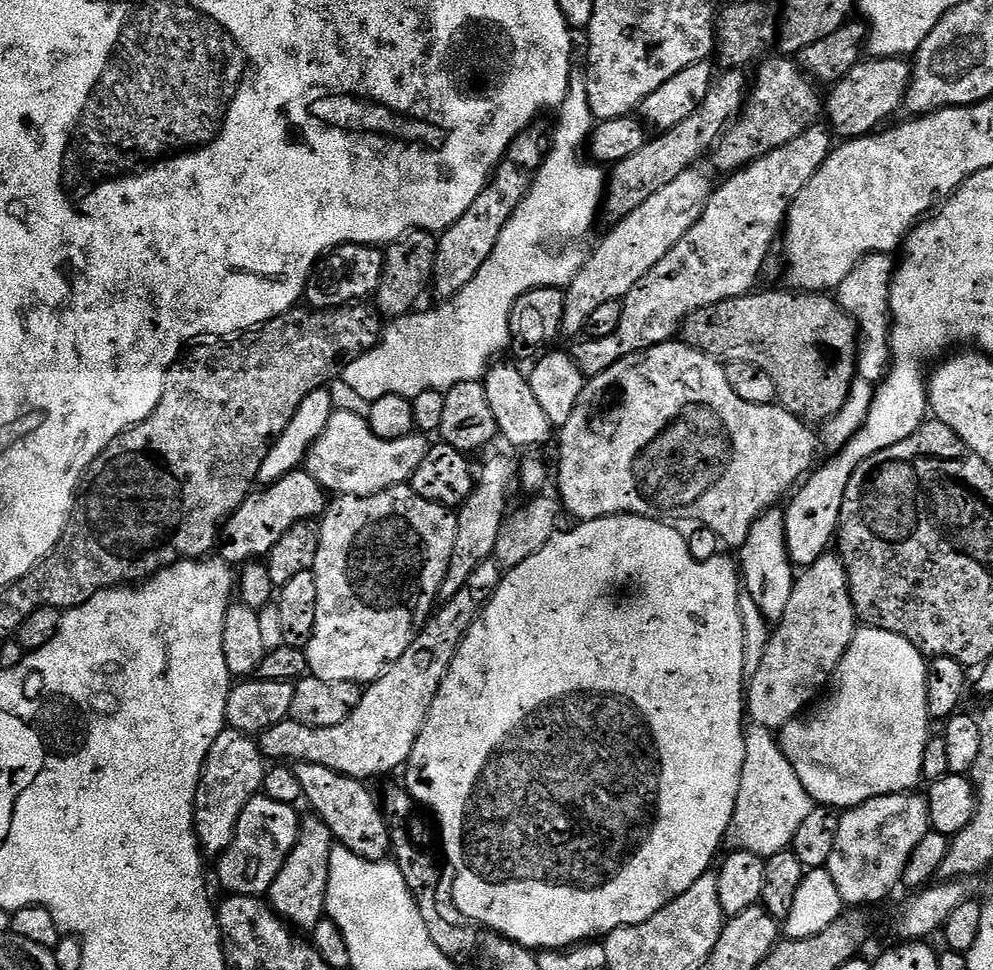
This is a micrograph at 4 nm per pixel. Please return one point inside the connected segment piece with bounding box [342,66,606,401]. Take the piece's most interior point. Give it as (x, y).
(542, 246)

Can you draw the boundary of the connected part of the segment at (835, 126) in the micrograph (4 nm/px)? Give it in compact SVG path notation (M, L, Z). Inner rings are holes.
M865 58L861 60L858 66L854 66L854 70L850 70L850 74L846 74L846 78L831 85L829 92L832 93L826 96L827 127L841 141L873 135L877 129L889 123L887 120L896 111L898 113L901 111L911 78L912 64L907 59Z

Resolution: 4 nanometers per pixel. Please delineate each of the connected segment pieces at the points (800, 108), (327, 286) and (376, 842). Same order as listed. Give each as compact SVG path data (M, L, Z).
M765 59L755 69L755 71L757 70L756 80L754 76L754 83L751 85L743 112L730 125L728 131L720 137L720 142L714 149L716 168L718 171L724 172L723 174L731 174L740 171L742 168L747 168L749 164L753 164L758 158L762 158L766 154L770 154L774 150L786 146L786 142L794 142L794 138L798 138L806 129L813 127L819 121L816 120L819 116L821 119L822 96L816 93L818 91L817 85L809 77L805 76L804 71L795 59L772 59Z
M340 244L323 257L319 266L313 268L312 275L308 277L308 287L304 290L303 299L307 307L317 310L346 308L350 304L375 297L380 289L383 273L384 252L379 247L370 244Z
M295 763L292 769L302 785L305 801L314 808L313 813L323 821L341 847L367 861L382 861L391 855L392 832L379 803L377 806L363 781L314 763Z

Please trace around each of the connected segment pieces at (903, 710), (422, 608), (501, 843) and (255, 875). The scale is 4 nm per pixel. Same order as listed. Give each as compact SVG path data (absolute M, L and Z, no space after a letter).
M867 626L857 627L855 638L850 642L842 662L836 668L835 676L830 681L830 691L827 695L815 706L809 707L799 718L792 720L787 726L779 729L778 732L780 748L786 754L786 758L790 758L790 766L794 766L794 774L798 774L798 778L802 778L802 786L806 786L806 790L812 795L812 799L817 805L837 810L847 810L875 796L889 796L892 792L913 791L917 787L915 784L921 783L922 754L926 754L926 746L930 739L930 731L928 732L930 717L928 714L927 678L928 660L924 653L919 652L909 640L902 638L898 634L890 634L890 630L869 628Z
M408 484L369 496L336 496L319 521L318 558L311 572L318 582L314 634L306 649L308 671L322 682L354 682L367 686L378 679L428 623L454 554L456 518L449 509L414 494Z
M603 516L603 517L602 517L602 518L598 518L598 519L597 519L597 520L585 520L585 521L583 521L583 522L580 522L580 523L577 523L577 524L576 524L576 525L575 525L575 526L572 526L572 527L569 527L569 528L568 528L568 530L567 530L567 531L564 531L564 532L560 532L560 533L558 533L558 534L557 534L557 535L556 535L556 536L554 536L554 537L552 537L552 538L550 538L550 540L549 540L549 541L548 541L548 542L546 542L546 544L545 544L545 545L544 545L544 546L542 546L542 548L541 548L541 549L540 549L540 550L538 550L538 552L537 552L537 553L536 553L536 554L532 554L532 555L531 555L531 556L530 556L530 558L527 558L527 560L525 560L525 561L524 561L524 562L521 562L521 563L519 563L519 564L518 564L518 566L514 566L514 567L513 567L513 568L509 568L509 569L507 569L507 571L505 571L505 572L504 572L504 573L503 573L503 575L501 575L501 577L500 577L500 585L499 585L499 586L498 586L498 590L494 590L494 598L490 598L490 602L489 602L489 603L488 603L488 605L486 605L486 607L484 607L484 612L483 612L483 614L482 614L482 615L480 615L480 617L478 617L478 619L477 619L477 620L476 620L476 621L475 621L475 622L474 622L474 626L470 626L470 630L469 630L469 631L468 631L468 633L467 633L467 634L466 634L466 638L465 638L465 639L464 639L464 641L463 641L463 642L462 642L462 646L461 646L461 647L460 647L460 649L459 649L459 650L458 650L458 654L457 654L457 655L456 655L456 657L455 657L455 658L454 658L454 662L453 662L453 663L452 663L452 665L451 665L451 666L450 666L450 670L449 670L449 671L448 671L448 673L447 673L447 674L446 674L446 678L445 678L445 679L444 679L444 681L443 681L443 682L442 682L442 686L441 686L441 687L440 687L440 689L439 689L439 690L438 690L438 694L437 694L437 695L436 695L436 697L435 697L435 698L434 698L434 706L433 706L433 707L432 707L432 709L431 709L431 710L430 710L430 714L429 714L429 715L428 715L428 717L427 717L427 718L426 718L426 726L422 726L422 734L421 734L421 735L420 735L420 737L419 737L419 738L418 738L418 742L414 742L414 750L413 750L413 751L412 751L412 753L411 753L411 754L410 754L410 758L409 758L409 759L408 759L408 763L407 763L407 765L406 765L406 773L407 773L407 772L408 772L408 777L406 777L406 778L405 778L405 780L404 780L404 781L402 781L402 784L403 784L403 787L404 787L404 788L405 788L405 789L407 789L407 792L408 792L408 793L409 793L409 795L411 795L411 796L412 796L412 799L414 799L414 800L415 800L415 803L416 803L416 804L417 804L417 805L420 805L420 806L422 806L422 804L425 804L425 806L426 806L426 807L428 807L428 808L429 808L429 810L430 810L430 811L432 811L432 812L433 812L433 814L434 814L434 815L436 815L436 816L437 816L437 818L438 818L438 819L440 819L440 826L438 826L438 833L440 833L440 834L441 834L441 836L443 836L443 837L445 837L445 838L446 838L446 842L448 842L448 843L449 843L449 845L450 845L450 854L449 854L449 855L448 855L448 856L447 856L447 857L449 857L449 858L451 858L451 860L452 860L452 861L453 861L453 862L454 862L454 870L455 870L455 871L456 871L456 877L455 877L455 878L454 878L454 902L455 902L455 903L456 903L456 904L457 904L457 908L458 908L458 910L460 910L460 911L461 911L461 914L462 914L462 915L463 915L463 916L464 916L464 917L465 917L465 919L466 919L466 920L467 920L467 921L468 921L468 922L471 922L471 923L472 923L472 924L473 924L473 925L474 925L474 923L476 923L476 924L484 924L484 925L480 925L480 926L483 926L483 927L484 927L484 928L485 928L485 929L488 929L488 930L491 930L491 931L493 931L493 932L495 932L495 933L497 933L497 934L499 934L499 935L501 935L501 936L503 936L503 937L504 937L504 939L506 939L506 940L512 940L512 941L513 941L513 942L515 942L515 943L516 943L516 944L521 944L521 945L522 945L522 946L523 946L523 947L524 947L524 948L530 948L530 949L533 949L533 950L563 950L563 949L565 949L565 948L570 948L570 947L573 947L573 946L575 946L575 945L577 945L577 944L579 944L579 943L581 943L581 942L592 942L592 941L595 941L595 940L596 940L596 939L597 939L597 938L603 938L603 937L605 937L605 936L607 936L607 935L608 935L608 933L609 933L609 932L613 932L613 931L614 931L614 930L618 930L618 929L619 929L619 928L621 928L621 927L622 927L622 926L634 926L634 925L635 925L635 924L637 924L637 923L638 923L638 922L646 922L646 918L654 918L654 914L658 914L658 910L662 910L662 906L666 906L666 905L667 905L667 904L669 904L669 903L670 903L670 901L671 901L671 900L673 900L673 899L674 899L674 898L678 898L678 897L679 897L679 896L681 896L681 895L682 895L682 894L686 894L686 890L690 890L690 886L694 886L694 882L698 882L698 878L702 878L702 874L703 874L703 873L704 873L704 872L707 872L707 871L709 871L709 869L711 869L711 868L712 868L712 867L713 867L713 865L712 865L712 859L714 859L714 858L715 858L715 856L716 856L716 851L718 851L718 850L719 850L719 848L720 848L720 843L722 843L722 842L723 842L723 840L724 840L724 843L725 843L725 840L726 840L726 837L727 837L727 836L728 836L728 835L729 835L729 832L730 832L730 829L731 829L731 827L732 827L732 815L733 815L733 814L734 814L734 806L735 806L735 805L736 805L736 799L737 799L737 798L738 798L738 786L739 786L739 785L740 785L740 783L741 783L741 782L742 782L742 762L743 762L743 761L744 761L744 759L745 759L745 758L746 758L746 746L745 746L745 745L744 745L744 733L745 733L745 731L746 731L746 672L745 672L745 676L744 676L744 616L743 616L743 614L742 614L742 613L740 613L740 596L741 596L741 600L742 600L742 577L741 577L741 575L740 575L740 569L739 569L739 567L738 567L738 564L737 564L737 561L736 561L736 560L735 560L735 559L733 559L733 557L732 557L732 560L731 560L731 558L730 558L730 557L728 557L728 556L712 556L712 557L710 557L710 558L709 558L709 560L695 560L695 558L694 558L694 557L692 557L692 552L691 552L691 550L690 550L690 549L688 549L688 540L687 540L687 538L686 538L686 537L684 537L684 536L683 536L683 534L682 534L682 533L680 533L680 532L679 532L679 530L678 530L678 529L676 529L676 528L679 528L679 527L676 527L676 526L673 526L673 525L672 525L672 524L671 524L671 523L668 523L668 522L665 522L665 521L662 521L662 520L651 520L651 519L650 519L650 518L642 518L642 517L641 517L641 516Z
M257 794L246 802L234 830L234 838L225 852L221 852L216 864L216 876L225 889L233 896L263 897L284 868L286 858L294 850L300 833L302 816L290 804L274 802L274 798Z

